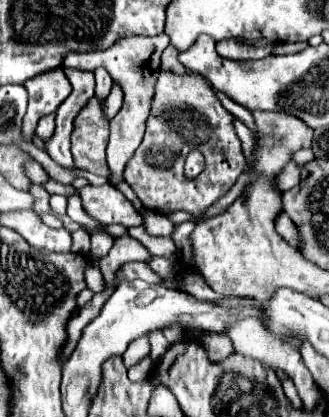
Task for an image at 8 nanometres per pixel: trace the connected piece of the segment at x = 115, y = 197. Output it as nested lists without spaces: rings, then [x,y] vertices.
[[[88,185],[84,189],[78,189],[78,193],[82,199],[84,211],[104,225],[110,225],[110,223],[120,223],[124,227],[144,225],[142,215],[112,185],[100,185],[100,187]]]

